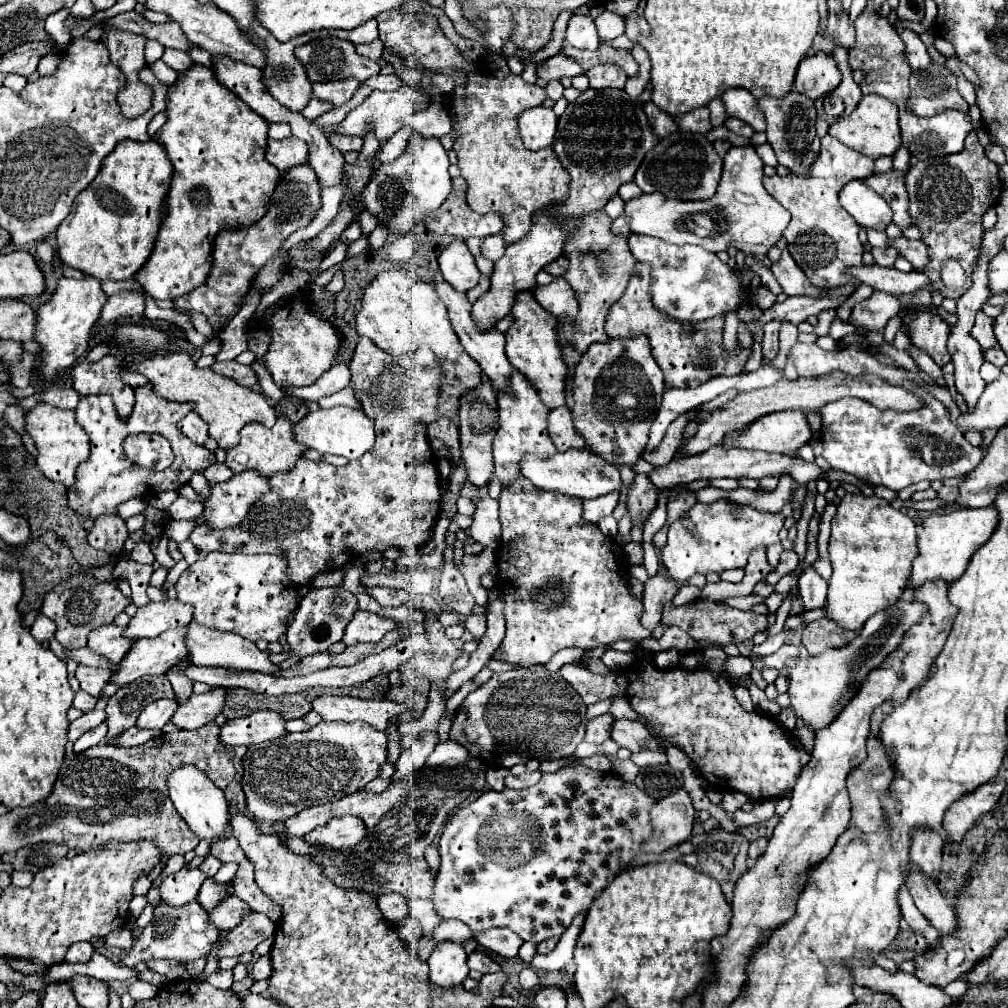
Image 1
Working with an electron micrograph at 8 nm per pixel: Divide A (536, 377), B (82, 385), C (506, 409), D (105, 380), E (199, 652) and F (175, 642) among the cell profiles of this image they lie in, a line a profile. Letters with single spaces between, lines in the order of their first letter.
A
B D
C
E
F

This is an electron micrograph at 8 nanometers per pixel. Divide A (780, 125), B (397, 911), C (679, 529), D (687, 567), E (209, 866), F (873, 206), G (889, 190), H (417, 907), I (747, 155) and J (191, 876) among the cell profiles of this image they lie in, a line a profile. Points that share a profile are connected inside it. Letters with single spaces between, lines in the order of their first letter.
A
B
C D
E
F
G
H
I
J

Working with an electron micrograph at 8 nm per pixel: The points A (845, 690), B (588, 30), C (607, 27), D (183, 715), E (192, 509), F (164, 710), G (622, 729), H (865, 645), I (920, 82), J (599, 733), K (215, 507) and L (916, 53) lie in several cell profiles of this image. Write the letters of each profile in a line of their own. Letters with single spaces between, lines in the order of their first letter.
A H
B
C
D
E
F
G
I
J
K
L

